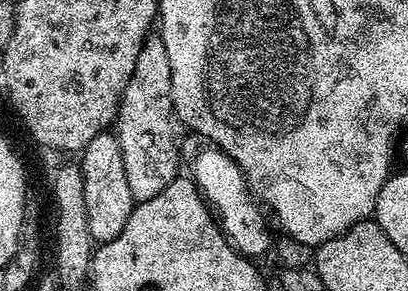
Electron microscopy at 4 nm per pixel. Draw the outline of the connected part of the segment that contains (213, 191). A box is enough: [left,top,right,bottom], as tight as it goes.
[192,148,271,259]

